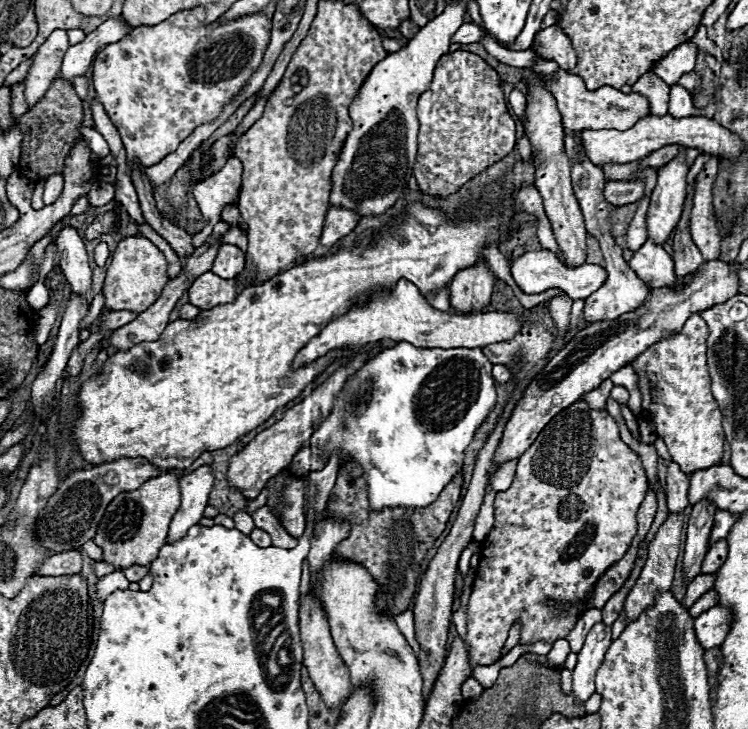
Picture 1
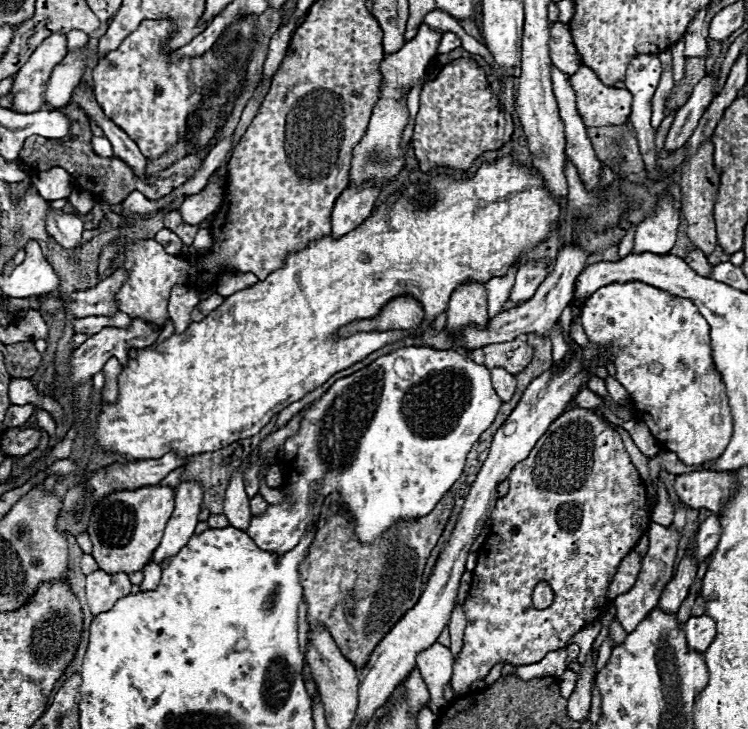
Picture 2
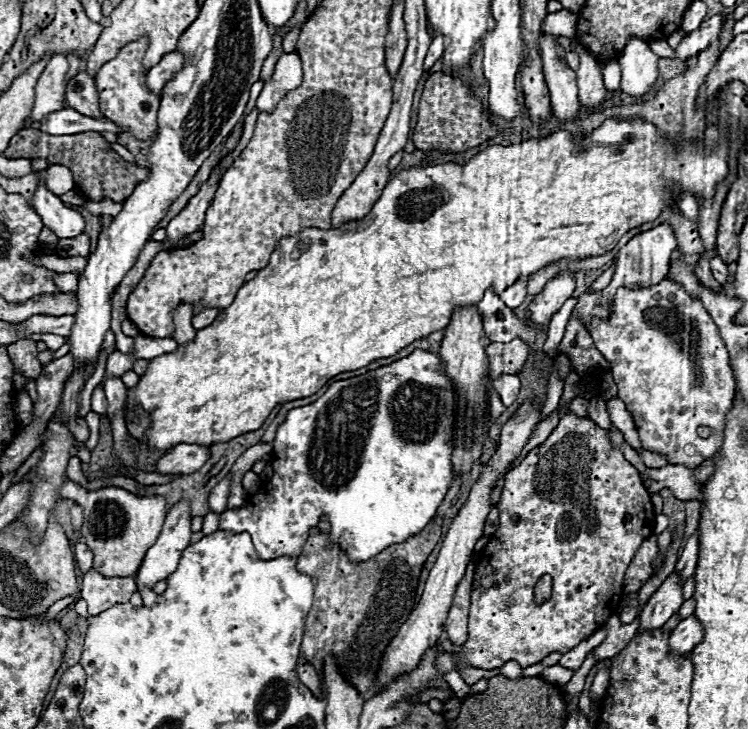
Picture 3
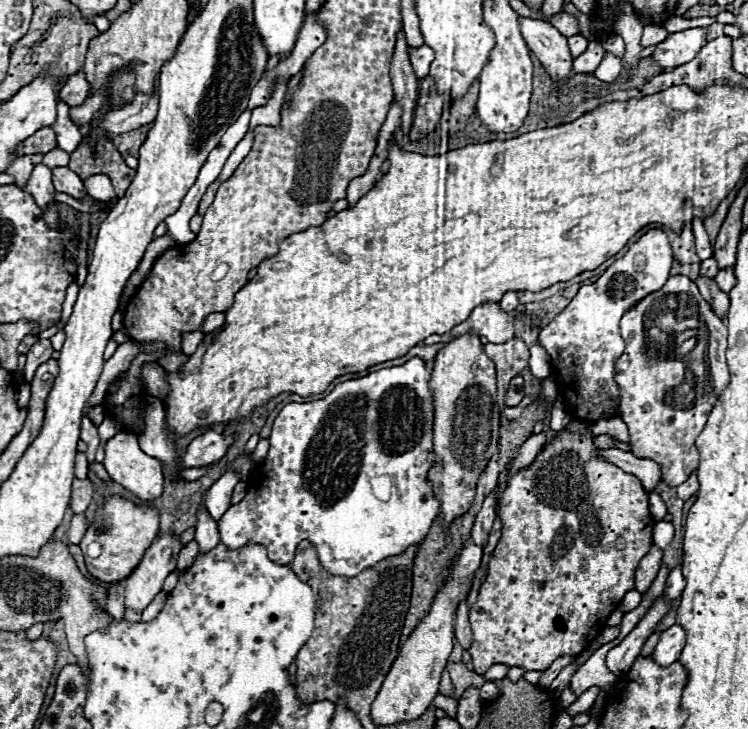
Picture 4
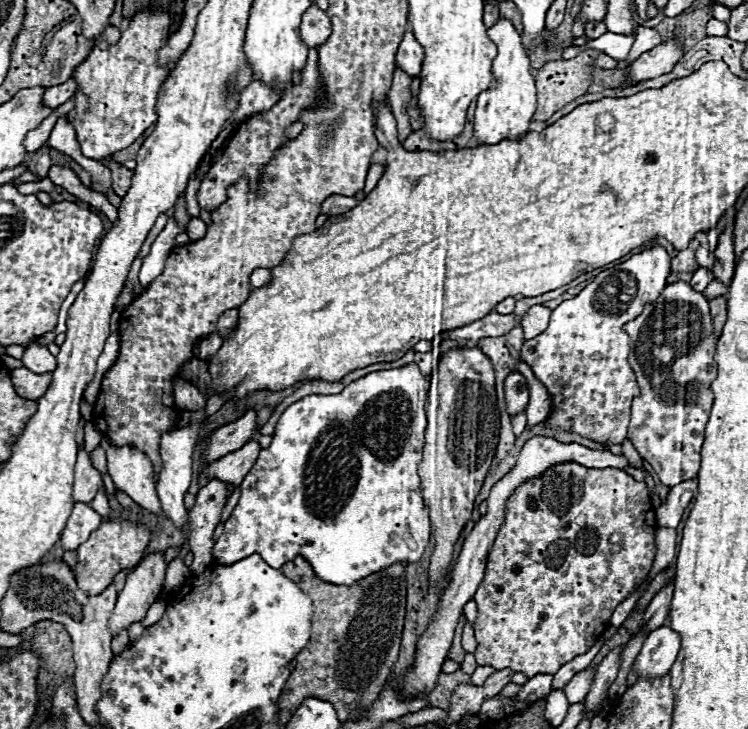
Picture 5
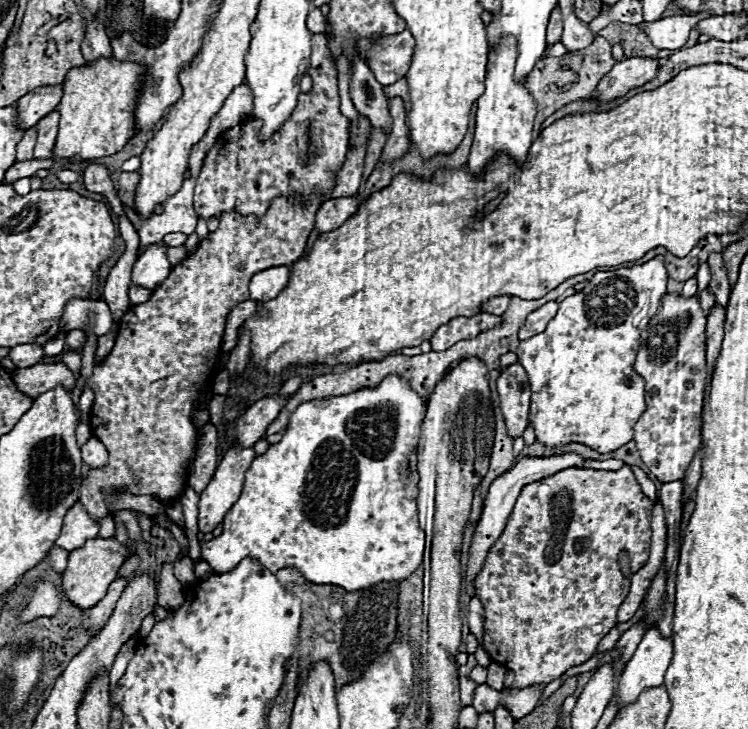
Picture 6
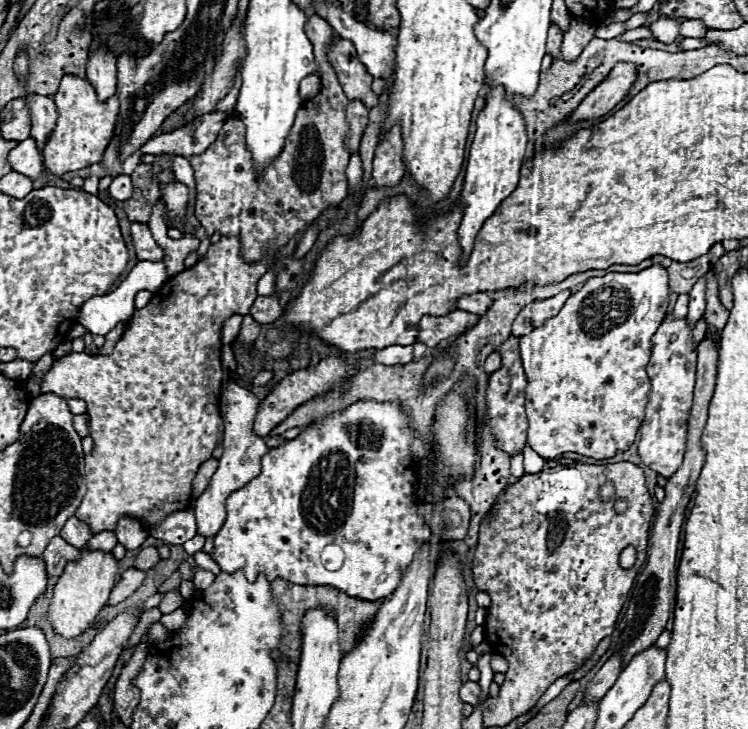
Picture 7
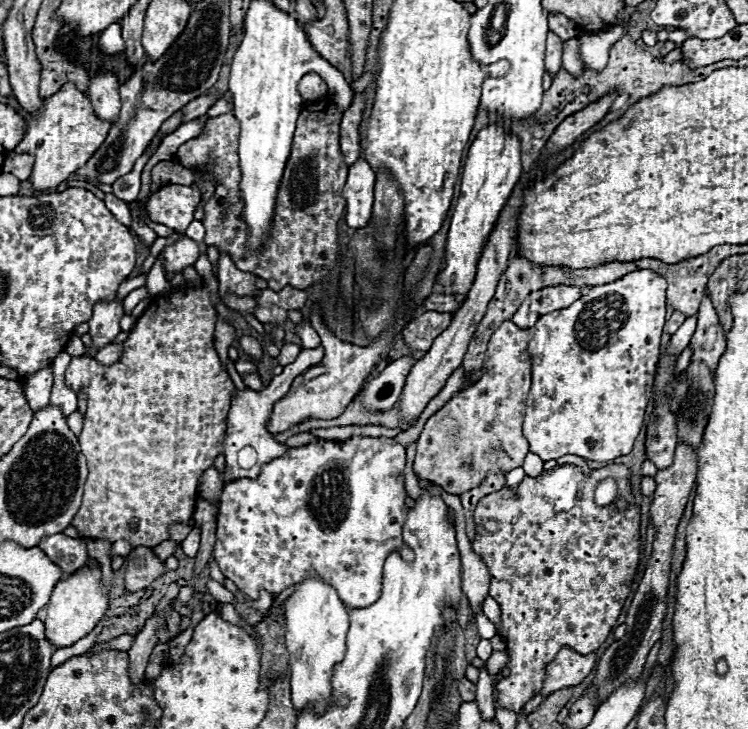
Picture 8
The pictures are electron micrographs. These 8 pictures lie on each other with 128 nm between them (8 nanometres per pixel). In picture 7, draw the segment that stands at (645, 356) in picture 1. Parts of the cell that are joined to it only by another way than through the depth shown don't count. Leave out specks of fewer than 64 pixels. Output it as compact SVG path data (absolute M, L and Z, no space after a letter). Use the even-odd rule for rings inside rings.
M672 314L664 318L660 324L658 332L652 338L652 356L650 364L646 366L646 372L650 376L650 402L646 406L646 416L640 428L640 442L638 442L638 454L642 462L658 472L664 478L670 478L682 464L684 450L686 450L686 420L690 416L690 406L692 406L692 390L694 390L694 380L696 380L696 348L692 344L692 328L686 324L686 318L674 320Z

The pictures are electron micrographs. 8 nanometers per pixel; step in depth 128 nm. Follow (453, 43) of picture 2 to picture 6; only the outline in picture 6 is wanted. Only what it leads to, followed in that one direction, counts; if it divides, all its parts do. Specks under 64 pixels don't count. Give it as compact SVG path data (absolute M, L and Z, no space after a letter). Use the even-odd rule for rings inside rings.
M408 30L394 36L372 36L358 40L358 48L376 80L388 86L406 76L414 50L414 36Z

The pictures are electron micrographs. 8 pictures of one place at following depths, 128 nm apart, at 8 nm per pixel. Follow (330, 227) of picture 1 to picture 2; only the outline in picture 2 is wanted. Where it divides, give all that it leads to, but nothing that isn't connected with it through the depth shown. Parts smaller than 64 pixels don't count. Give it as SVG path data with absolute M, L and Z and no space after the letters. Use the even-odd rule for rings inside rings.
M374 182L362 188L346 188L332 210L332 236L340 238L358 228L372 214L378 196L380 188Z

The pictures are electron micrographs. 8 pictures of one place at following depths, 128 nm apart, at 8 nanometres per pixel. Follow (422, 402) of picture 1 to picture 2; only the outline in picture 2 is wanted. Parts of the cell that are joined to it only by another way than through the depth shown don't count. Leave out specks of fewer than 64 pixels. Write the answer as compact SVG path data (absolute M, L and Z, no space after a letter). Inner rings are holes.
M410 346L380 356L370 366L336 380L322 398L306 408L298 432L286 440L284 454L278 460L284 472L282 490L286 496L282 502L270 504L260 516L252 516L246 534L262 550L288 552L306 536L308 526L318 520L324 498L336 492L354 520L356 540L372 544L398 520L418 520L434 510L438 500L460 478L466 454L494 422L500 406L502 400L492 388L490 370L472 362L464 352Z

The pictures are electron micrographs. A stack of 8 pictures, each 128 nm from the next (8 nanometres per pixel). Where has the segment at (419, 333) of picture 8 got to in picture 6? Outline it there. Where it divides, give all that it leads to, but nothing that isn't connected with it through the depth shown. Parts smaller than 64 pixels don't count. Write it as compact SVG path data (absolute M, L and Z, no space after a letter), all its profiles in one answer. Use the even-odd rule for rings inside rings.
M476 314L476 316L458 316L454 320L450 320L448 324L442 324L442 328L438 328L434 332L434 336L430 338L432 350L442 352L446 348L450 348L452 344L460 342L460 340L468 340L478 336L482 330L488 330L492 326L496 326L498 316L490 316L490 314Z

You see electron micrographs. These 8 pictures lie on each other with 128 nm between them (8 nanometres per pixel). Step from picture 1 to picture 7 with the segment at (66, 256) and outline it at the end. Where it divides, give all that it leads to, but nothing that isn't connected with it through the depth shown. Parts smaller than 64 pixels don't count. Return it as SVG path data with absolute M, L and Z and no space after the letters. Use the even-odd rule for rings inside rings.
M26 94L24 96L28 108L30 108L30 120L32 120L32 132L30 136L36 140L38 148L42 150L48 134L54 130L56 126L56 106L54 100L48 96L40 96L40 94Z

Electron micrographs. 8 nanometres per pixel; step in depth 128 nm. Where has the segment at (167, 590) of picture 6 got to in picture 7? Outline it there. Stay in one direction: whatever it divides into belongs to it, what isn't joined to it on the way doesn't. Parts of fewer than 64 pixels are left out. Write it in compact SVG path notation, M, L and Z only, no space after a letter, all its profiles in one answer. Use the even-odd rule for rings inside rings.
M168 592L168 594L164 594L164 600L158 604L158 608L162 610L162 614L170 614L170 612L174 612L180 606L182 606L180 592Z

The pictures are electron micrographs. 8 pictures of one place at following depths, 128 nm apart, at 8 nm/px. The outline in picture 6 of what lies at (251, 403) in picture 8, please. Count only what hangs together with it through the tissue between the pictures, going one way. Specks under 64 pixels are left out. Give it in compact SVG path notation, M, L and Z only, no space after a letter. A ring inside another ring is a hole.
M228 446L228 450L224 452L218 470L214 474L214 478L210 480L210 484L206 486L206 490L200 494L200 502L198 502L198 530L202 534L212 532L218 524L222 524L226 512L230 512L230 508L234 506L234 502L238 500L240 492L242 492L242 484L246 480L246 468L250 468L250 464L254 462L256 452L254 448L242 448L242 446Z

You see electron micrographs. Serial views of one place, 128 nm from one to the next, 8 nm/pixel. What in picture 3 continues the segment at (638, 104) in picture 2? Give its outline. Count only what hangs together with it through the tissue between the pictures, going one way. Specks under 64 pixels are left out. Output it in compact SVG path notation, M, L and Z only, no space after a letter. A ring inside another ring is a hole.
M634 36L634 40L628 40L618 60L622 66L622 90L636 98L648 94L658 76L658 56L650 46ZM680 194L676 204L678 204L682 216L686 216L692 222L698 220L698 202L696 202L696 198L692 194Z

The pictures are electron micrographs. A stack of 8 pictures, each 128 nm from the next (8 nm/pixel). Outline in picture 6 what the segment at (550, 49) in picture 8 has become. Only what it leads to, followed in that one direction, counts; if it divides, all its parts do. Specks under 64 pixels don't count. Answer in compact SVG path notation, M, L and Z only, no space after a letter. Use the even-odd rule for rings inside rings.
M554 8L550 16L550 24L548 24L548 44L552 46L560 42L560 36L562 36L562 16L560 16L560 10Z

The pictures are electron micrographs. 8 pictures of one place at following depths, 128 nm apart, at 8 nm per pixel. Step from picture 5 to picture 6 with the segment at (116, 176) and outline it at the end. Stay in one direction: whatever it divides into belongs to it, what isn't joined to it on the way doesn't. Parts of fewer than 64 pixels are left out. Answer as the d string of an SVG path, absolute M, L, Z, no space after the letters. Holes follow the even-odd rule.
M122 172L118 178L118 186L120 186L118 198L128 208L134 208L134 192L138 188L138 180L140 180L140 172Z

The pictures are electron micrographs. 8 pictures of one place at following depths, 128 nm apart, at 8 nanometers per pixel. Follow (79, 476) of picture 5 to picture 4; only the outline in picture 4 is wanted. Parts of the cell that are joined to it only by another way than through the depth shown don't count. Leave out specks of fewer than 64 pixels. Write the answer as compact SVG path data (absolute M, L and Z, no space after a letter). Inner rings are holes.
M76 478L74 480L74 484L72 484L72 500L70 500L70 508L74 510L74 514L80 514L90 506L92 494L94 494L94 486L92 486L92 482L88 478L84 478L84 480Z

